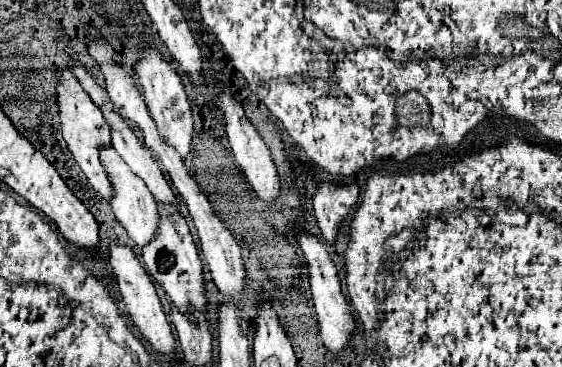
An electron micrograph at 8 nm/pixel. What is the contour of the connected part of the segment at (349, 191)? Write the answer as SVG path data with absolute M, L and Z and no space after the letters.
M322 183L314 195L314 213L322 231L322 237L328 245L336 245L340 223L350 215L352 207L358 201L356 185L328 185Z

